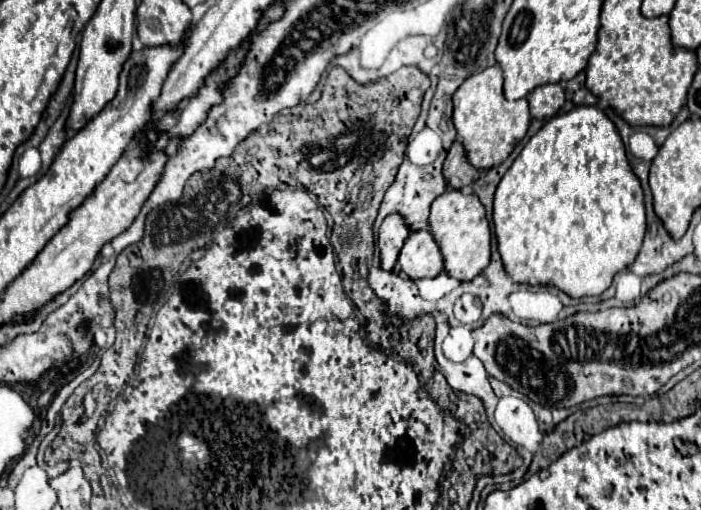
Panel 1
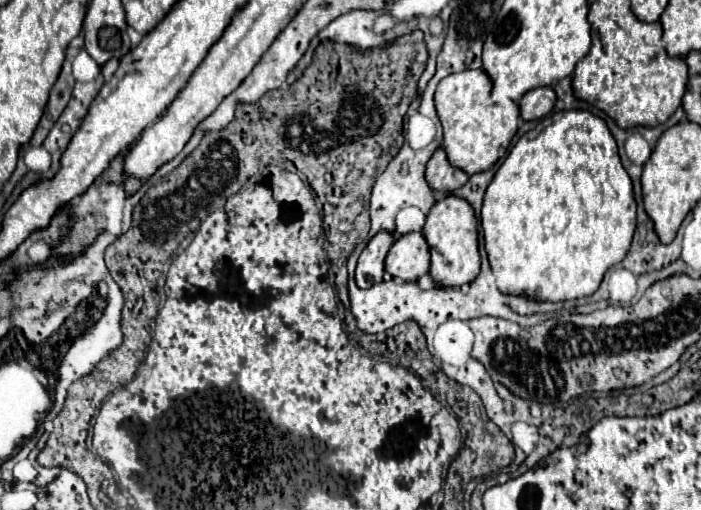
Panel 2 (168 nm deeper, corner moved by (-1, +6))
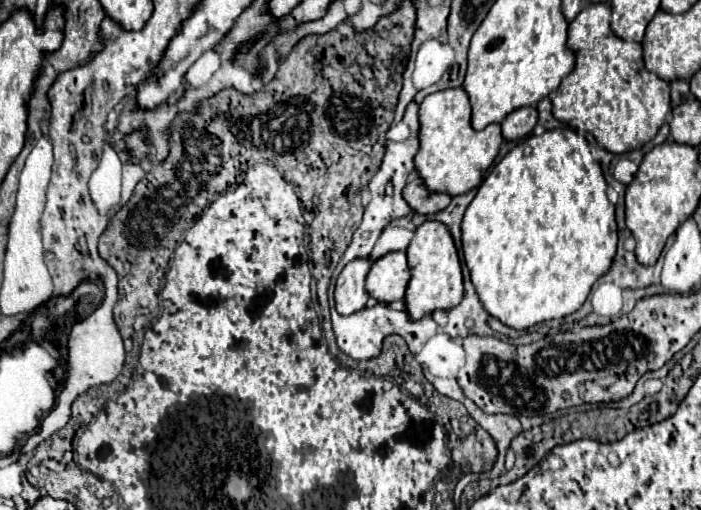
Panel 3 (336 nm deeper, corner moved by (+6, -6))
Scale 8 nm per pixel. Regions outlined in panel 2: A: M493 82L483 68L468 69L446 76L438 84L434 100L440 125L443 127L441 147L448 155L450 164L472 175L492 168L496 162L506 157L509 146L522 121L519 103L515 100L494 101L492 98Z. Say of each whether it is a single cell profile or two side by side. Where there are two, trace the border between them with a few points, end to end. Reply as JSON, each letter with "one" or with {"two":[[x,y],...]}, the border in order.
{"A":"one"}

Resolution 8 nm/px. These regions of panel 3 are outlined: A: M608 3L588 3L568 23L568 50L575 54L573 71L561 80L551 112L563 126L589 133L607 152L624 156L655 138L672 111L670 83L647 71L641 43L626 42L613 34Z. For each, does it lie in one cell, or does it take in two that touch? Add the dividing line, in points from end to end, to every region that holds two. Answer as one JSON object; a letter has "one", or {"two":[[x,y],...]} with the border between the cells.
{"A":"one"}

